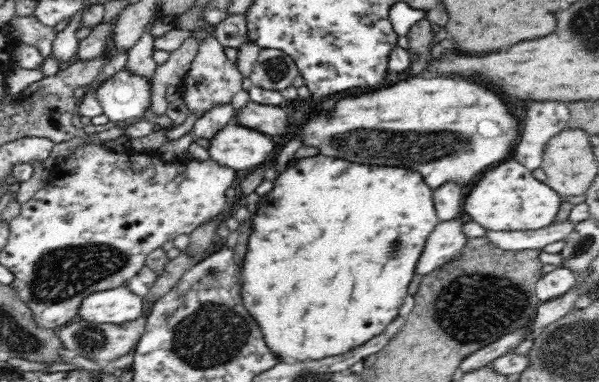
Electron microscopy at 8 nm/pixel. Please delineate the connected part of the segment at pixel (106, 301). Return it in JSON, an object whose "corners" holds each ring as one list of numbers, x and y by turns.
{"corners":[[126,286,97,291,78,305,76,319,91,324,114,323,118,326,130,322,141,313,142,299]]}

